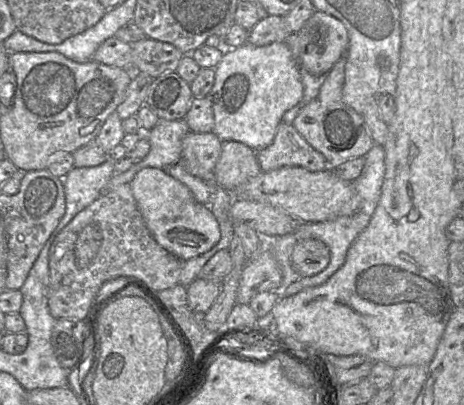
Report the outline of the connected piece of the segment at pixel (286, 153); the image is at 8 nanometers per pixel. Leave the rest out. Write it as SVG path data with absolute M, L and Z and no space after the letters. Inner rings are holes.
M280 122L273 142L259 151L257 159L263 172L282 167L302 167L311 172L328 167L325 156L313 148L292 124Z

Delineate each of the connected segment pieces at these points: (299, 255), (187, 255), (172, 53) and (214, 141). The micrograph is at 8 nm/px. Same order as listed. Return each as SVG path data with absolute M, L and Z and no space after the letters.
M318 239L298 242L291 255L292 266L301 277L319 274L328 266L330 258L329 247Z
M146 167L130 183L138 210L154 240L169 253L187 261L211 250L221 239L211 208L198 202L191 190L164 170Z
M145 38L129 44L131 45L132 49L134 71L147 73L153 78L157 78L158 76L167 72L176 71L179 61L184 55L174 45L151 38Z
M189 131L182 139L180 164L208 184L215 182L215 166L220 158L222 140L213 132Z

